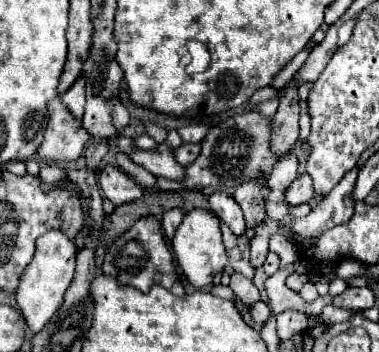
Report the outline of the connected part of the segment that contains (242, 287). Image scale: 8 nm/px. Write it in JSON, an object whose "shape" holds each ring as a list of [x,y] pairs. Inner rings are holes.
{"shape":[[[233,272],[233,274],[231,274],[229,288],[231,288],[231,290],[235,292],[235,296],[237,296],[239,300],[243,300],[247,306],[251,306],[253,302],[259,300],[259,290],[255,288],[255,284],[253,284],[249,278],[245,278],[243,274],[239,274],[239,272]]]}

